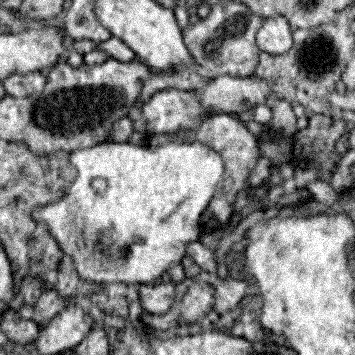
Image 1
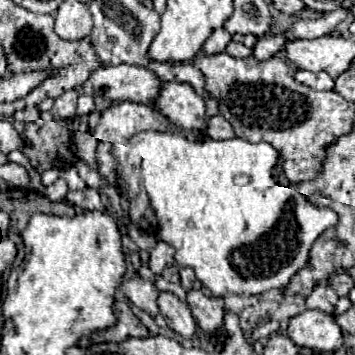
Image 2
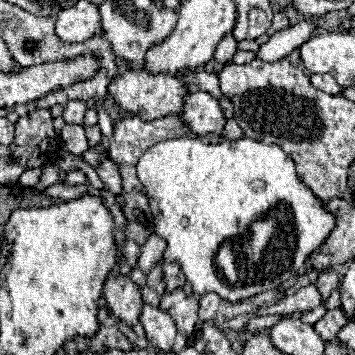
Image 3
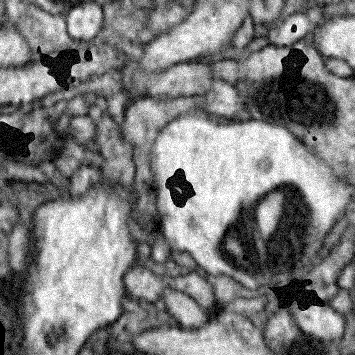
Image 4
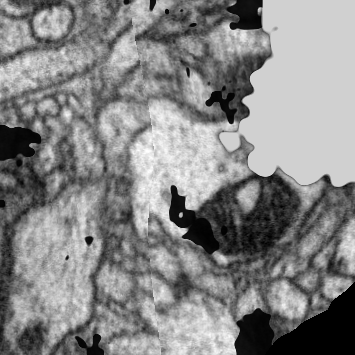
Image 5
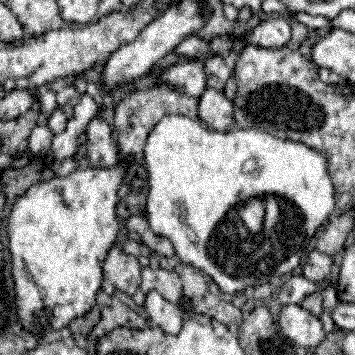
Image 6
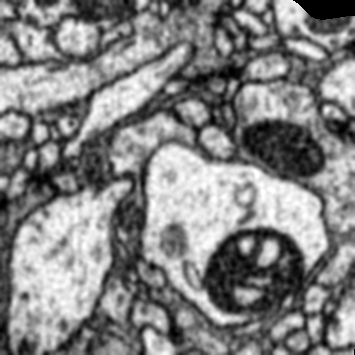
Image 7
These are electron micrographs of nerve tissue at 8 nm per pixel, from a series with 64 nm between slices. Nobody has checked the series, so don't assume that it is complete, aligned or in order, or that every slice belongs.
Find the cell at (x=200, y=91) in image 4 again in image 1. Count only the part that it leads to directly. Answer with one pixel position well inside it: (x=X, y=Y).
(x=232, y=94)

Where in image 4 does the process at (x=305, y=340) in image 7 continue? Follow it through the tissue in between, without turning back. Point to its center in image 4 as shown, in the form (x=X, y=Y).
(x=341, y=303)

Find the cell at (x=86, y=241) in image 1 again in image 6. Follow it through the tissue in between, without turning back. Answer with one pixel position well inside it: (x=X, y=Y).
(x=196, y=177)

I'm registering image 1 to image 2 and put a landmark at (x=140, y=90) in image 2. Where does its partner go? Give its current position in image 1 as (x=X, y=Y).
(x=208, y=102)

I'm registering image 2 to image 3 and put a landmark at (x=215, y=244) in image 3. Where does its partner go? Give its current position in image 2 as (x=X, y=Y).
(x=227, y=246)

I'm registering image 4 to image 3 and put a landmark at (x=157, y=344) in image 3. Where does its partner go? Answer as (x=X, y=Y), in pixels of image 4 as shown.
(x=178, y=319)

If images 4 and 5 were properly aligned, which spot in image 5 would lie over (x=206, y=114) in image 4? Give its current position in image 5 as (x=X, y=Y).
(x=176, y=104)

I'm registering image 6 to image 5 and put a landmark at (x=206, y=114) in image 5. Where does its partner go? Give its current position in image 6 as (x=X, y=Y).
(x=215, y=128)

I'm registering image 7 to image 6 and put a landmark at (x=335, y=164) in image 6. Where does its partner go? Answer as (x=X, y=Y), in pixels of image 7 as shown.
(x=330, y=208)

